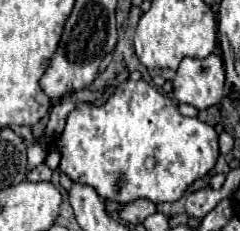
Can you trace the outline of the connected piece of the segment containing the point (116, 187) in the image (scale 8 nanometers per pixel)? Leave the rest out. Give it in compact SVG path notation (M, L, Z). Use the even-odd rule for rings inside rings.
M125 80L99 108L91 104L79 104L69 114L67 126L57 144L63 152L59 172L65 172L75 182L93 186L101 198L121 204L137 198L147 198L155 204L175 202L185 194L187 186L191 186L197 178L203 178L215 166L219 156L217 132L199 118L179 114L177 102L173 102L169 96L163 96L145 80Z

